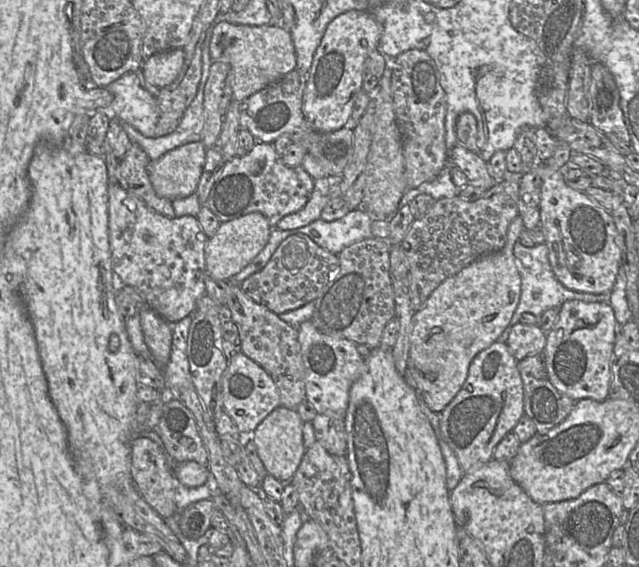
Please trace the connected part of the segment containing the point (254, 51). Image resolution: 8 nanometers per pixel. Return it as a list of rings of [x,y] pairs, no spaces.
[[[219,22],[213,27],[210,57],[213,61],[224,62],[230,66],[233,98],[237,102],[296,70],[296,52],[291,34],[289,30],[276,24],[252,26]]]

